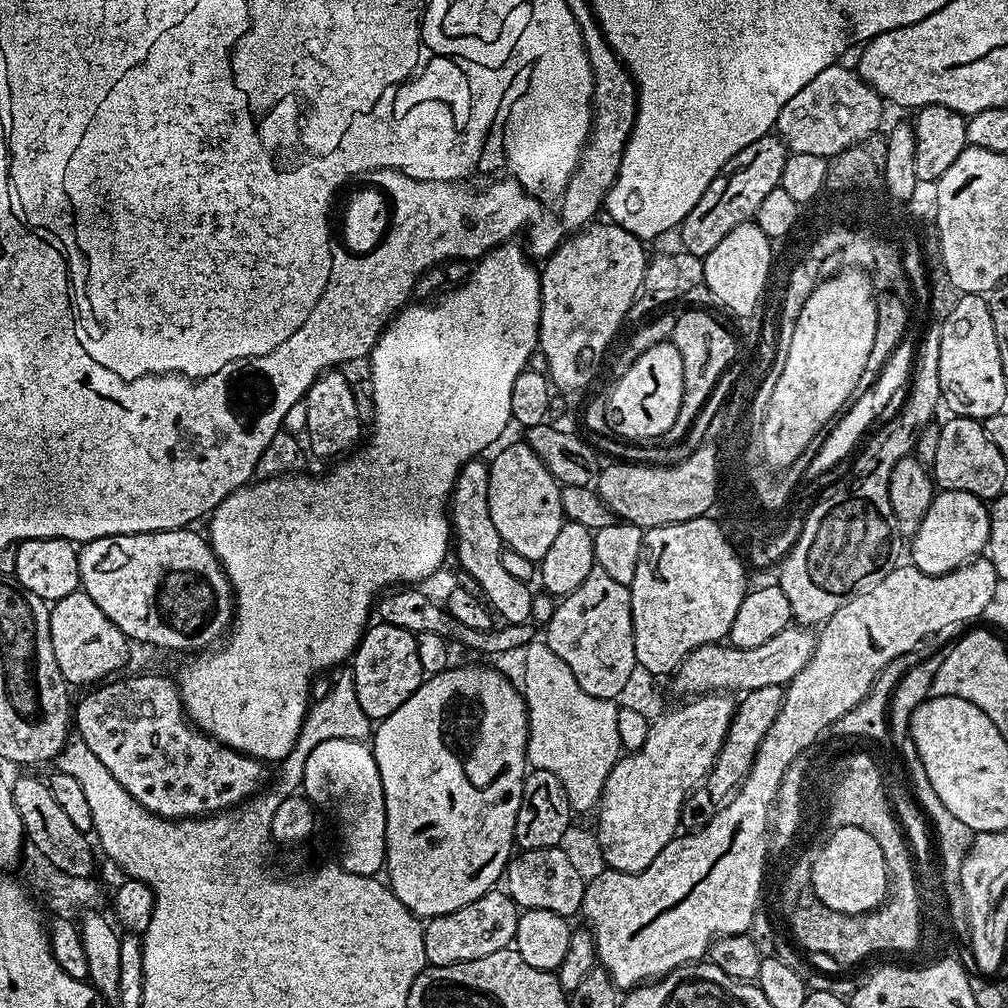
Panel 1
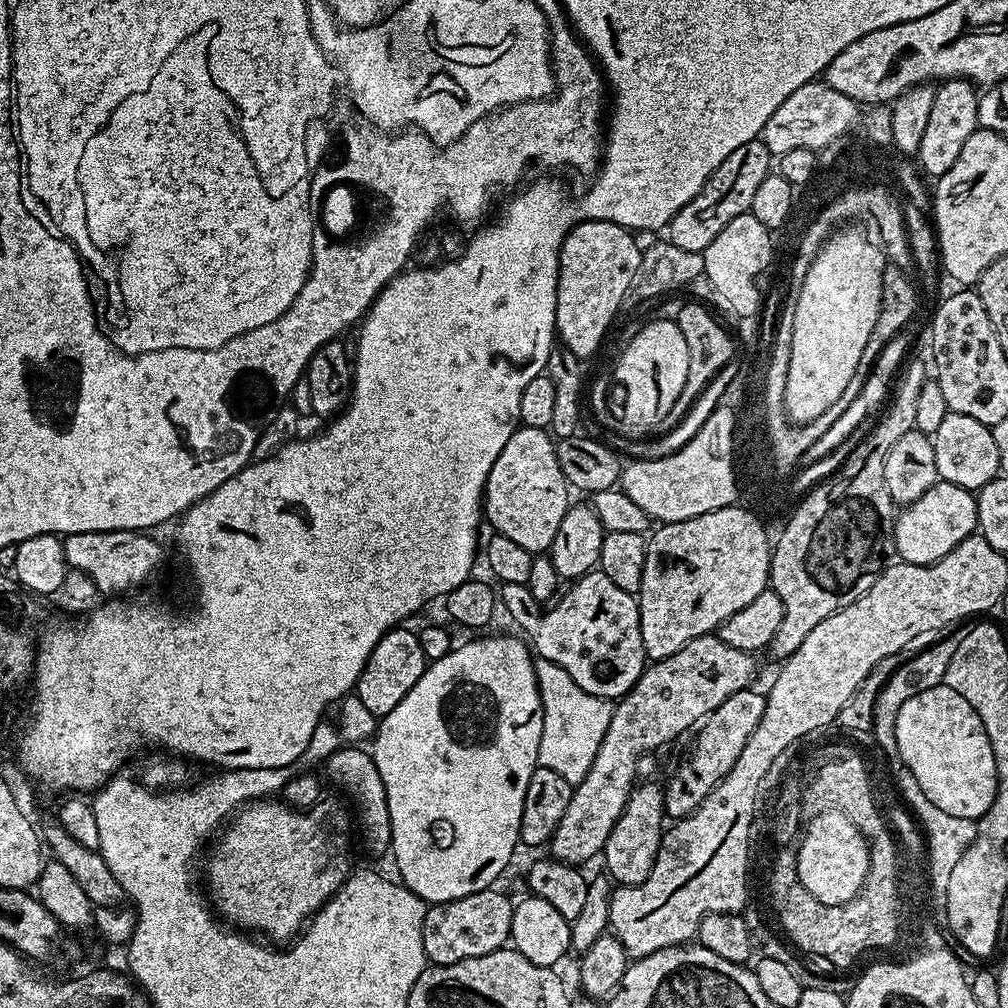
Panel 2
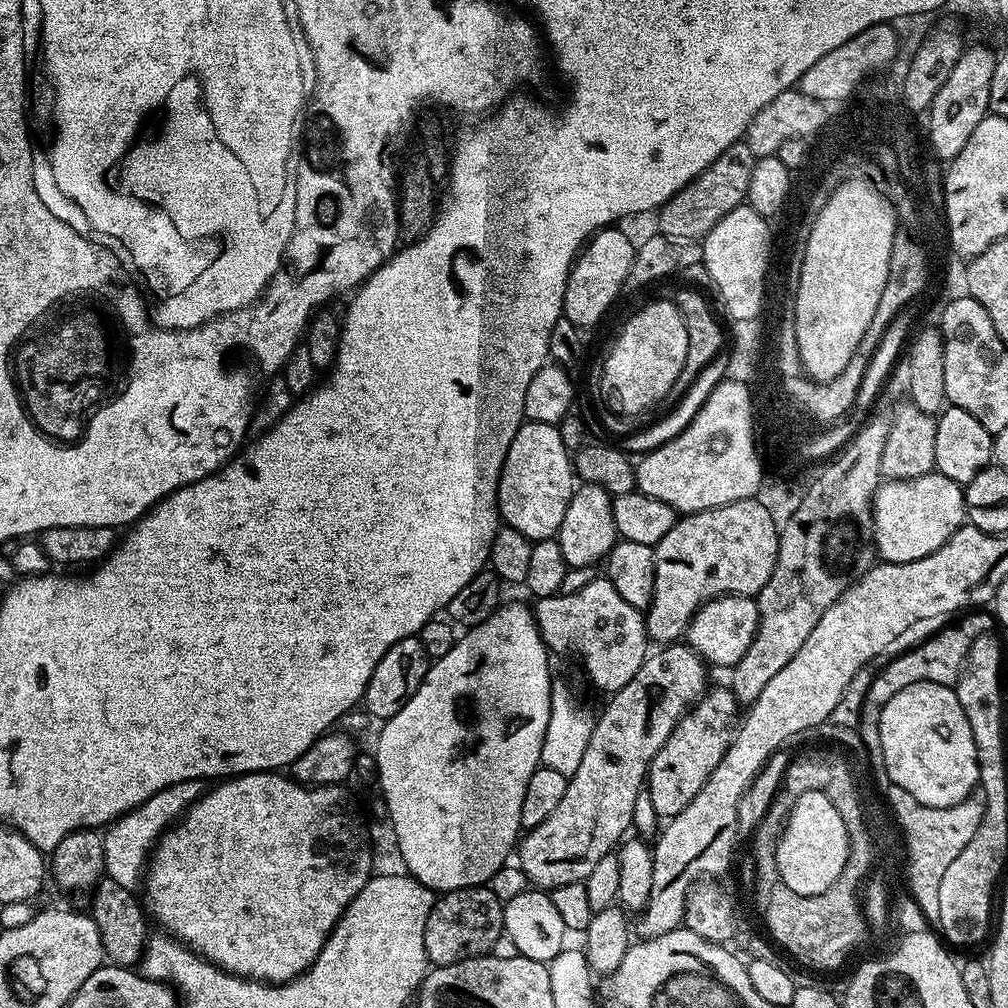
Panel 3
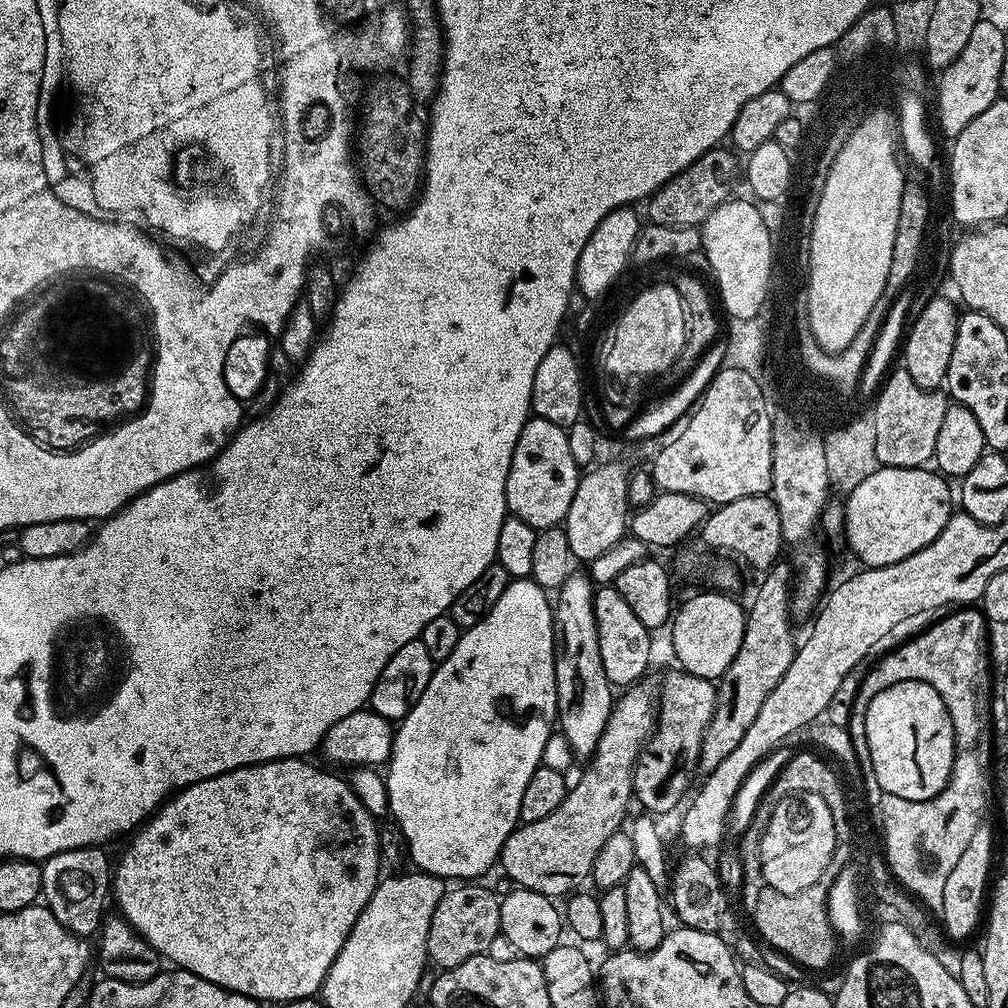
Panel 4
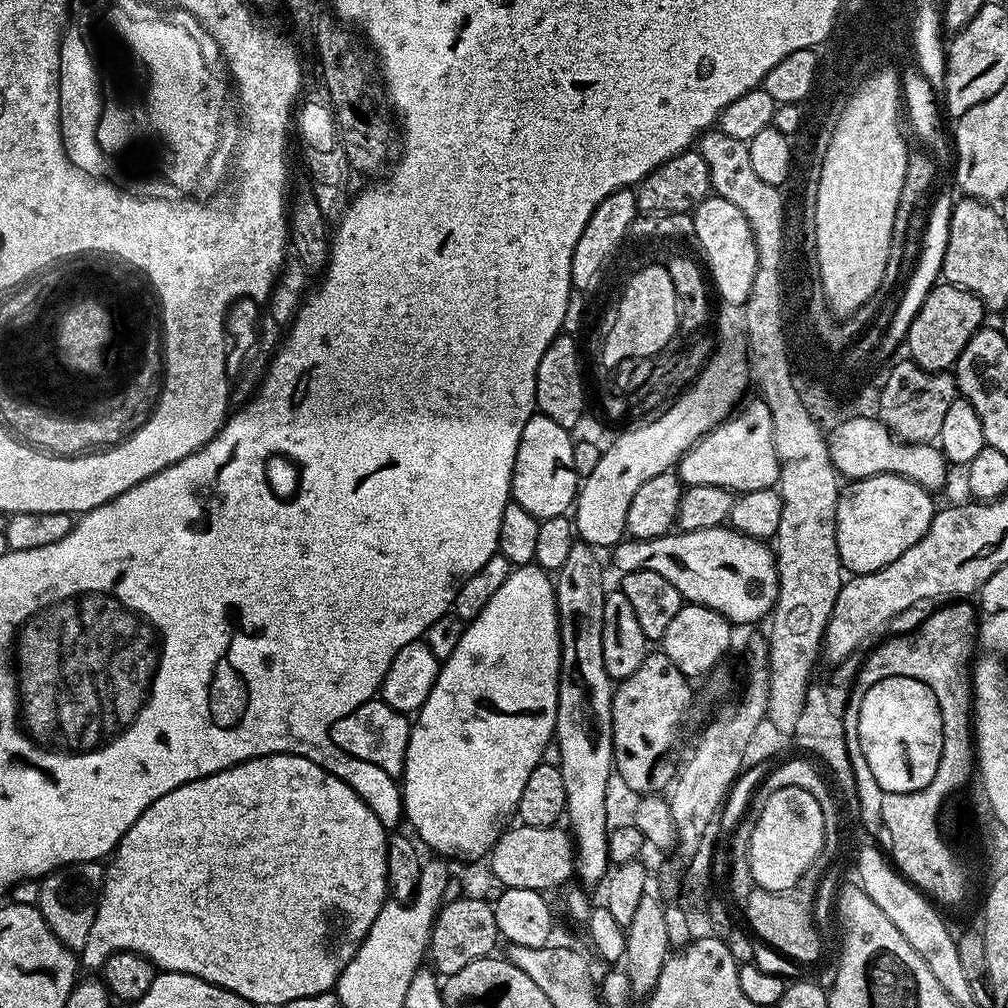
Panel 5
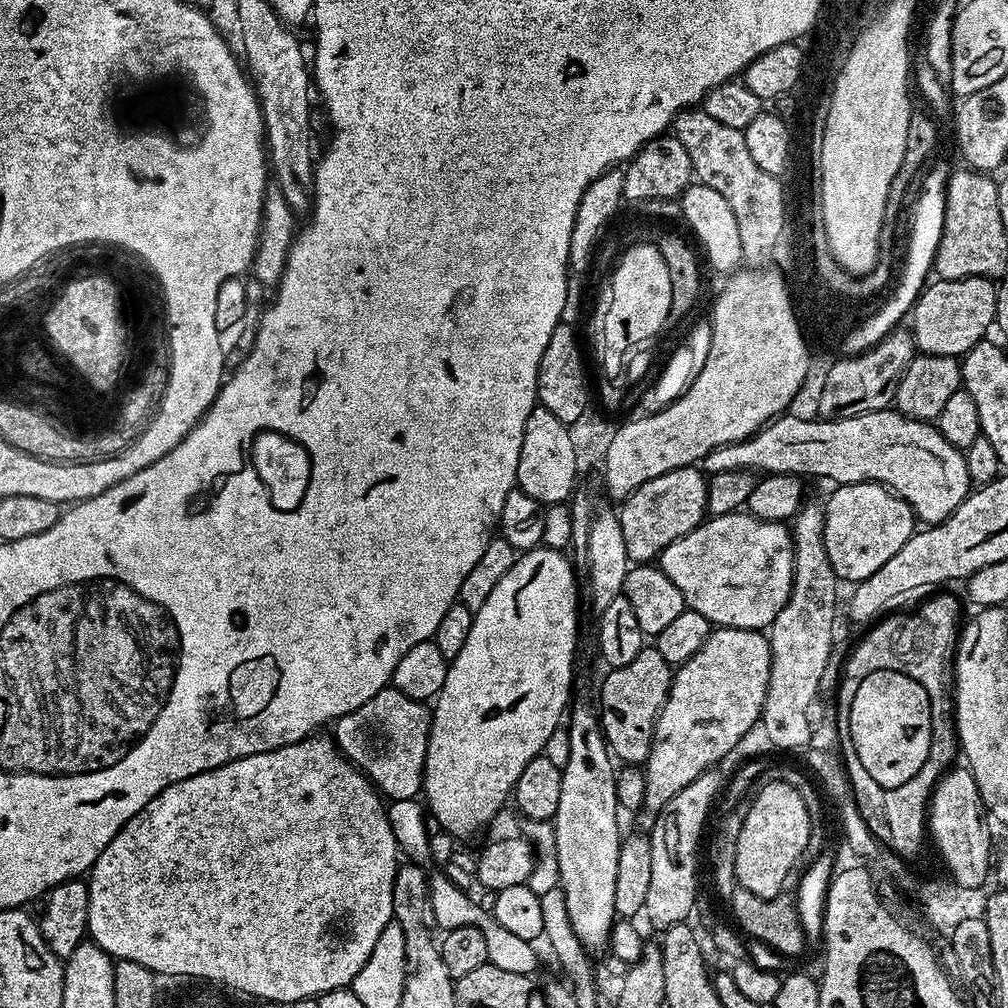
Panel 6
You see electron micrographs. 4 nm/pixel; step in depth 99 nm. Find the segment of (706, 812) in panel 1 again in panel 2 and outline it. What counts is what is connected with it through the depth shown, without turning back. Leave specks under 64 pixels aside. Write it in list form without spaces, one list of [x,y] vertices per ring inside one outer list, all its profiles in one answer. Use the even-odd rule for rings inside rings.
[[[749,686],[738,690],[738,694],[730,694],[718,710],[705,716],[695,733],[696,741],[692,744],[692,753],[677,766],[669,778],[668,784],[663,785],[664,815],[669,821],[685,820],[693,812],[700,809],[701,802],[734,770],[734,762],[750,742],[750,734],[762,722],[762,710],[766,710],[766,696],[763,691],[755,692],[755,687]]]

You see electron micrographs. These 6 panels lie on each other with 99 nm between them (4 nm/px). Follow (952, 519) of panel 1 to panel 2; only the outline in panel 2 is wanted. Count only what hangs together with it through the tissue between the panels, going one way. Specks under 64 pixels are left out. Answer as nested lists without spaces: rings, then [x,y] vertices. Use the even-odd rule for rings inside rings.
[[[940,480],[897,515],[896,556],[905,564],[933,564],[977,531],[976,498],[969,489]]]

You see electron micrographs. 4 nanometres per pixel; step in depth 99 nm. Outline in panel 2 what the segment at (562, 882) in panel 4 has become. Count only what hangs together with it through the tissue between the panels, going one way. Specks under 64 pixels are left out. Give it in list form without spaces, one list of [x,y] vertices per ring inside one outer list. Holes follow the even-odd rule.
[[[709,634],[686,642],[686,646],[670,654],[670,658],[649,663],[631,692],[621,696],[615,705],[609,729],[602,738],[593,765],[580,784],[573,787],[570,806],[566,806],[566,814],[562,814],[562,822],[558,822],[558,830],[554,830],[550,841],[551,859],[579,866],[588,858],[603,853],[606,838],[610,838],[610,830],[614,830],[637,783],[635,763],[640,754],[655,753],[663,744],[678,739],[687,728],[695,729],[705,716],[718,710],[718,706],[722,706],[722,702],[726,702],[730,694],[738,694],[738,690],[749,687],[756,676],[756,660],[753,653],[734,650],[734,646],[726,646],[726,642],[722,642],[719,635]]]

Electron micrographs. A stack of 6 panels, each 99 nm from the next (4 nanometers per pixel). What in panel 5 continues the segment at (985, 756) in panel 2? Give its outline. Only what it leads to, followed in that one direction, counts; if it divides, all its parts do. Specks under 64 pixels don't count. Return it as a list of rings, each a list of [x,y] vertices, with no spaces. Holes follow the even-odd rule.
[[[899,676],[869,683],[866,695],[864,712],[860,712],[860,736],[876,778],[898,786],[902,792],[928,784],[928,776],[936,772],[940,731],[944,727],[938,698],[934,698],[930,686],[918,682],[918,678]]]

